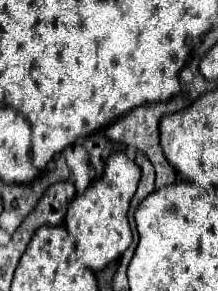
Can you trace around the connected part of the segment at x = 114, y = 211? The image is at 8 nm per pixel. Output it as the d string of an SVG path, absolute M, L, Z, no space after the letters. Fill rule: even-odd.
M122 151L108 157L104 173L84 193L76 195L68 207L64 227L70 231L76 243L76 253L86 267L92 271L104 269L108 263L118 259L132 243L128 225L128 205L140 181L140 167Z

